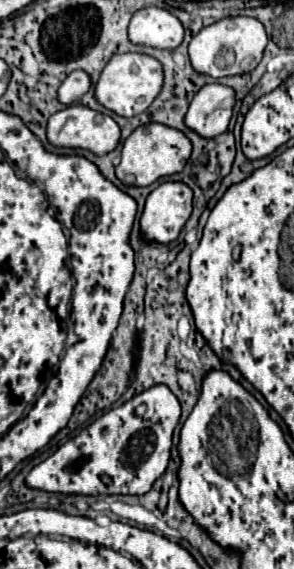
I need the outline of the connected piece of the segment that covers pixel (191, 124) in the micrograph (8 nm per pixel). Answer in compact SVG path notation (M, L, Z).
M206 84L192 98L184 124L202 138L216 138L226 132L234 102L236 96L232 88L222 84Z

